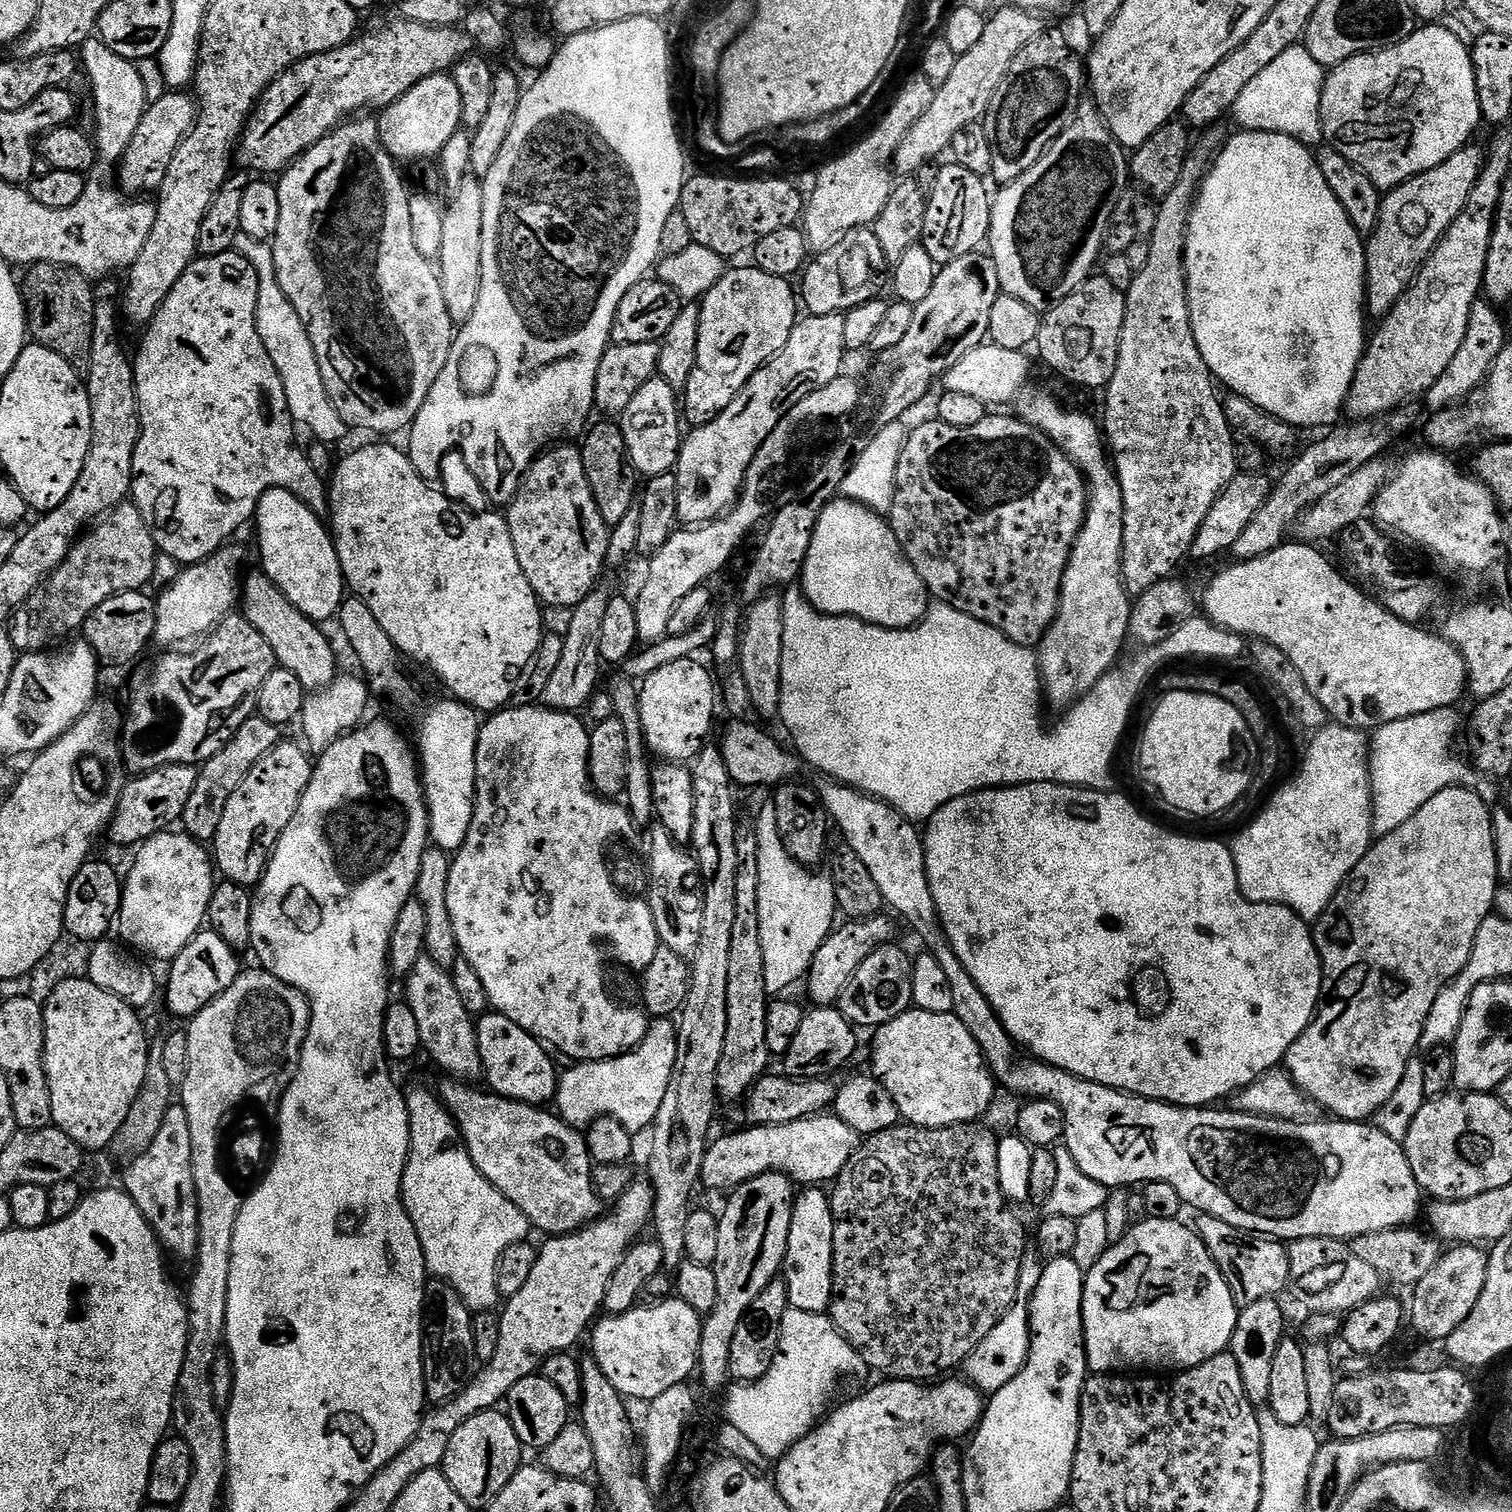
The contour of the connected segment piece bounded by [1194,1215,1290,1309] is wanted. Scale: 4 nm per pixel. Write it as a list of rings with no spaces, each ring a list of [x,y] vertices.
[[[1201,1215],[1199,1219],[1194,1224],[1195,1231],[1200,1233],[1212,1260],[1226,1278],[1237,1309],[1250,1306],[1259,1300],[1279,1297],[1279,1292],[1289,1287],[1290,1258],[1287,1247],[1281,1241],[1247,1232],[1238,1226],[1230,1226],[1230,1222],[1222,1222],[1222,1218]]]

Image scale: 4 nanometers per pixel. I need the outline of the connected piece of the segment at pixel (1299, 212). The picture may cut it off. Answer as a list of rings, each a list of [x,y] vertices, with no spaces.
[[[1241,131],[1239,135],[1221,150],[1217,160],[1215,157],[1208,175],[1204,177],[1189,220],[1188,242],[1184,247],[1184,270],[1188,278],[1188,309],[1194,338],[1209,372],[1221,385],[1224,383],[1229,388],[1227,391],[1231,395],[1254,402],[1254,406],[1274,414],[1282,422],[1293,424],[1298,430],[1327,429],[1335,425],[1339,421],[1336,419],[1340,412],[1342,416],[1345,411],[1348,391],[1352,388],[1356,371],[1366,351],[1366,244],[1355,226],[1346,218],[1330,186],[1326,186],[1315,155],[1305,145],[1286,134],[1273,132]]]

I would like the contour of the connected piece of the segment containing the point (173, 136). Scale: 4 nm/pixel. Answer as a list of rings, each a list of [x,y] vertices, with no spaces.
[[[172,90],[169,96],[160,96],[149,103],[144,111],[142,122],[138,122],[138,130],[134,130],[134,138],[130,138],[128,149],[124,151],[118,165],[118,188],[121,193],[136,196],[139,192],[155,193],[166,178],[166,170],[170,170],[170,162],[183,142],[185,136],[192,131],[192,125],[198,115],[197,105],[191,95],[180,90]]]

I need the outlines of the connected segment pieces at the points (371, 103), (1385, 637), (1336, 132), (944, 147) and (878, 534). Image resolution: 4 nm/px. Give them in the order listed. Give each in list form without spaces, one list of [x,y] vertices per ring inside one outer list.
[[[395,19],[334,50],[307,56],[264,91],[238,144],[244,149],[248,170],[256,174],[283,173],[324,136],[355,117],[352,115],[359,108],[383,110],[420,80],[447,73],[473,51],[472,40],[463,27]]]
[[[1285,542],[1280,547],[1273,550],[1270,554],[1259,556],[1253,560],[1233,563],[1233,568],[1228,568],[1225,572],[1220,573],[1212,580],[1212,585],[1208,588],[1208,593],[1202,596],[1202,608],[1206,611],[1207,619],[1217,623],[1221,628],[1226,628],[1230,632],[1243,634],[1248,636],[1260,636],[1261,641],[1278,646],[1278,650],[1282,650],[1290,658],[1290,662],[1294,662],[1294,666],[1302,674],[1302,678],[1306,682],[1306,686],[1310,686],[1310,694],[1314,694],[1314,698],[1318,698],[1318,702],[1322,702],[1322,706],[1327,710],[1329,717],[1337,724],[1345,724],[1348,728],[1359,728],[1361,730],[1375,730],[1381,728],[1383,724],[1389,724],[1395,720],[1402,718],[1410,718],[1418,714],[1426,714],[1433,712],[1439,708],[1453,707],[1463,692],[1466,692],[1468,681],[1468,667],[1464,664],[1464,656],[1459,648],[1452,643],[1451,640],[1443,635],[1435,636],[1434,633],[1420,632],[1417,625],[1408,624],[1397,618],[1391,612],[1383,607],[1379,599],[1371,600],[1364,592],[1359,592],[1322,553],[1311,543],[1308,544],[1291,544]]]
[[[1420,26],[1413,32],[1410,38],[1406,38],[1393,48],[1379,50],[1364,50],[1358,56],[1351,56],[1341,64],[1335,65],[1324,77],[1324,89],[1322,90],[1322,102],[1320,103],[1320,121],[1324,127],[1324,139],[1338,154],[1342,154],[1351,164],[1358,166],[1376,183],[1381,190],[1391,190],[1400,184],[1405,184],[1410,178],[1422,174],[1426,170],[1434,170],[1442,162],[1446,162],[1461,148],[1469,143],[1472,131],[1481,127],[1480,103],[1478,102],[1478,90],[1476,89],[1476,75],[1472,65],[1472,53],[1469,45],[1463,44],[1454,33],[1444,26]]]
[[[1015,6],[1000,8],[993,16],[987,17],[988,25],[982,30],[982,39],[966,54],[956,58],[954,70],[946,82],[938,85],[934,94],[934,102],[930,102],[930,110],[914,122],[914,126],[902,138],[896,150],[894,168],[901,177],[908,178],[919,170],[923,164],[931,162],[935,156],[949,151],[954,134],[962,130],[962,126],[975,124],[987,117],[992,99],[1006,74],[1010,70],[1010,62],[1042,31],[1037,17],[1033,13]]]
[[[847,498],[832,500],[822,510],[806,554],[803,580],[802,591],[816,611],[825,616],[853,616],[879,628],[914,628],[927,616],[930,607],[928,588],[906,558],[891,523],[881,513]]]

